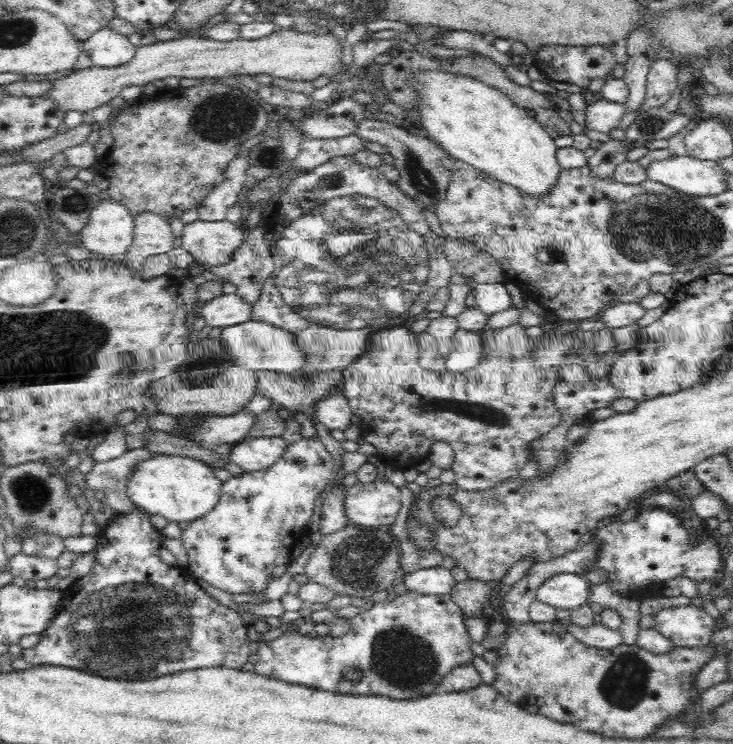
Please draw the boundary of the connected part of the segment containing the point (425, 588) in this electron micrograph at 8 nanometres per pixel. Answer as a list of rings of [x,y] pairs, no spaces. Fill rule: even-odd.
[[[426,568],[406,573],[402,578],[407,590],[424,595],[448,595],[457,583],[448,568]]]

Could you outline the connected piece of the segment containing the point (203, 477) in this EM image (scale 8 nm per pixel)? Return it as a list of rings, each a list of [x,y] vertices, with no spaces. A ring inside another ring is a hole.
[[[155,454],[152,458],[146,458],[136,466],[132,472],[126,489],[128,499],[136,506],[140,507],[149,515],[156,515],[165,518],[168,522],[188,522],[202,519],[212,512],[222,495],[223,482],[215,475],[210,466],[196,459],[182,457],[179,455]]]

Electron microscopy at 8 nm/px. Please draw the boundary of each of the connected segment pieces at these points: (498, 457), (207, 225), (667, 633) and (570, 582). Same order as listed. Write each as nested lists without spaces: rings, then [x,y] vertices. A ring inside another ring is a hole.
[[[520,323],[506,328],[486,328],[480,333],[483,342],[480,362],[460,374],[452,374],[447,370],[432,372],[422,368],[418,364],[417,334],[408,327],[397,324],[372,332],[367,351],[358,360],[340,369],[342,393],[352,415],[361,418],[360,432],[364,442],[377,448],[377,454],[386,465],[401,470],[414,468],[427,459],[433,442],[447,442],[455,452],[451,466],[455,484],[466,492],[492,491],[501,482],[518,476],[518,472],[528,464],[529,444],[562,422],[562,415],[553,397],[553,386],[561,364],[581,362],[580,356],[572,356],[580,347],[570,344],[566,350],[560,350],[564,356],[530,356],[532,346],[524,331]]]
[[[226,218],[220,222],[204,222],[197,219],[184,225],[181,239],[181,246],[190,252],[196,265],[222,266],[222,264],[228,264],[232,254],[236,254],[238,246],[245,241],[246,230],[243,225],[232,224]]]
[[[692,604],[662,608],[654,615],[653,630],[680,648],[708,645],[717,620]]]
[[[559,573],[538,587],[536,599],[558,610],[572,610],[589,602],[590,584],[581,575]]]

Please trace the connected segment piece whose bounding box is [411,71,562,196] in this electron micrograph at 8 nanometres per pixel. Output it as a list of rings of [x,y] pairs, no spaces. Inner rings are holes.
[[[442,72],[417,73],[411,84],[419,93],[416,117],[420,122],[420,132],[448,152],[455,160],[480,169],[492,178],[517,188],[528,196],[544,196],[552,186],[558,184],[560,164],[557,162],[557,147],[553,138],[526,113],[527,109],[516,106],[502,92],[470,77],[450,75]]]

